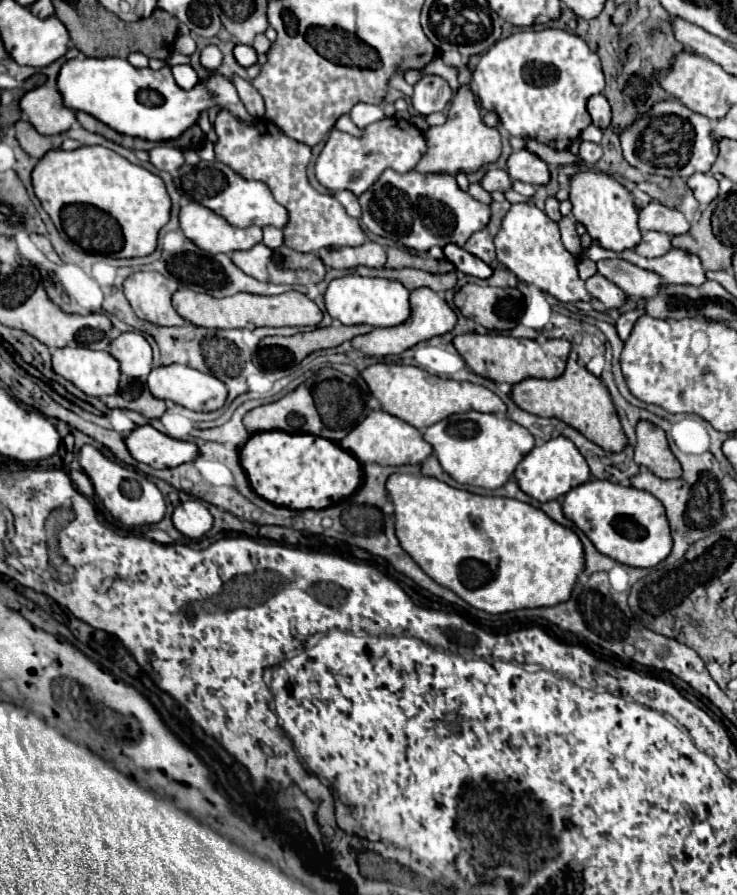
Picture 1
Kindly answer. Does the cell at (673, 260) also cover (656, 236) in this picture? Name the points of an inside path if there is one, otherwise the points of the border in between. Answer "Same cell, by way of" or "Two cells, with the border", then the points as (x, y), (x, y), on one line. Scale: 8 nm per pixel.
Two cells, with the border (634, 250), (642, 257), (653, 259), (665, 255), (673, 248)

